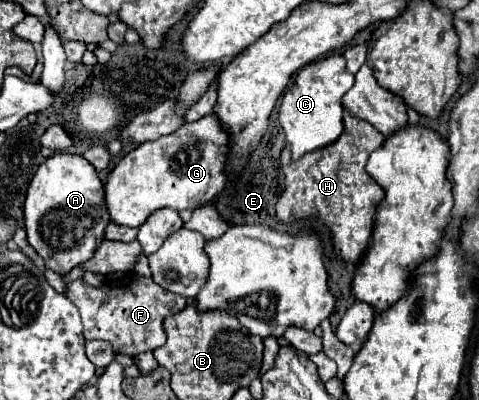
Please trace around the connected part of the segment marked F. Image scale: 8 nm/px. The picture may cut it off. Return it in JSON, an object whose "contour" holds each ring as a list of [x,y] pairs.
{"contour":[[[136,272],[124,274],[122,278],[114,280],[114,282],[104,282],[102,286],[94,288],[90,284],[86,284],[84,280],[74,280],[68,282],[68,290],[66,296],[70,296],[70,300],[74,302],[74,306],[78,308],[80,316],[82,316],[82,334],[86,340],[108,340],[114,346],[114,354],[126,354],[126,356],[136,356],[142,354],[146,350],[156,350],[166,342],[166,332],[164,332],[164,318],[170,314],[176,314],[178,310],[182,310],[188,302],[186,298],[178,296],[178,294],[170,294],[168,290],[164,290],[162,286],[158,286],[152,278],[140,276]]]}

